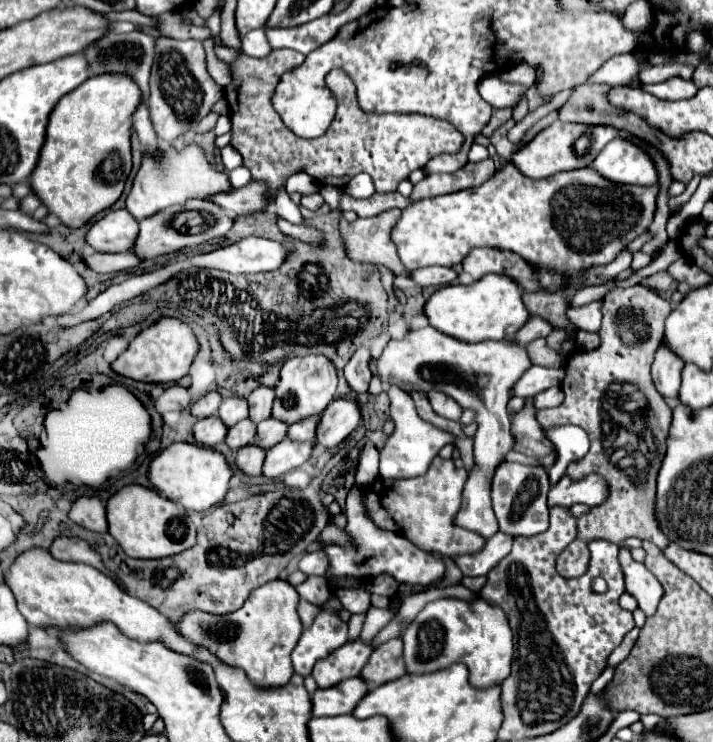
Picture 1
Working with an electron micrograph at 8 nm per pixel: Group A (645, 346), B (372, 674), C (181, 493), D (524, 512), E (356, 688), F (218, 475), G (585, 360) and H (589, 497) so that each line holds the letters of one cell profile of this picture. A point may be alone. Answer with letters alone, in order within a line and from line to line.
A G
B
C F
D
E
H

